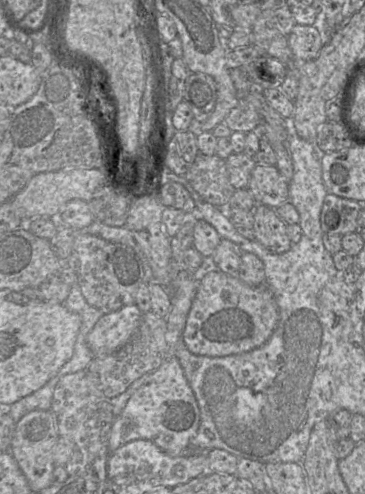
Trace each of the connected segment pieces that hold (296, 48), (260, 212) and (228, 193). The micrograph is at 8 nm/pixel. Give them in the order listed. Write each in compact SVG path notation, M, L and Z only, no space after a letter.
M296 24L287 38L296 60L312 60L323 47L322 35L315 26Z
M257 204L253 209L253 230L256 241L275 253L287 252L293 245L287 235L287 224L276 214L275 209L263 204Z
M199 153L184 177L202 200L226 207L236 191L231 184L225 160L218 155Z

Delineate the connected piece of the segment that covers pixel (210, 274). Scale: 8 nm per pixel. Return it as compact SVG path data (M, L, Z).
M211 270L196 278L198 288L182 334L190 352L223 357L252 351L268 341L277 327L279 311L266 284L251 286L221 270Z

